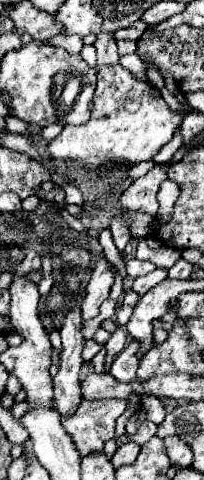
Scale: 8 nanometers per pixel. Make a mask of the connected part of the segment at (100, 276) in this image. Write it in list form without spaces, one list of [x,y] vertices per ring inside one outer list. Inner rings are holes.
[[[107,259],[97,261],[91,279],[85,287],[85,299],[81,303],[83,321],[89,321],[99,315],[99,305],[109,297],[109,289],[113,285],[113,265]]]

